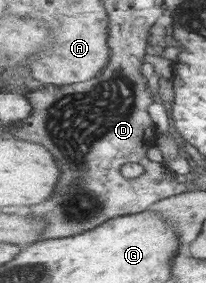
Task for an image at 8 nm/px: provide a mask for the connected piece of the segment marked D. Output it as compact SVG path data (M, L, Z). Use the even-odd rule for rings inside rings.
M113 64L105 66L97 79L81 85L51 85L47 91L37 93L33 90L31 103L35 109L29 125L17 131L21 131L23 140L51 149L63 171L55 195L31 207L33 215L46 219L47 223L39 240L73 237L113 218L148 211L162 199L189 191L189 182L179 183L176 173L164 163L153 163L147 157L149 149L157 146L159 135L147 113L149 105L137 105L137 81L125 77L121 69L113 69ZM125 163L139 163L145 172L135 179L125 179L121 175Z

